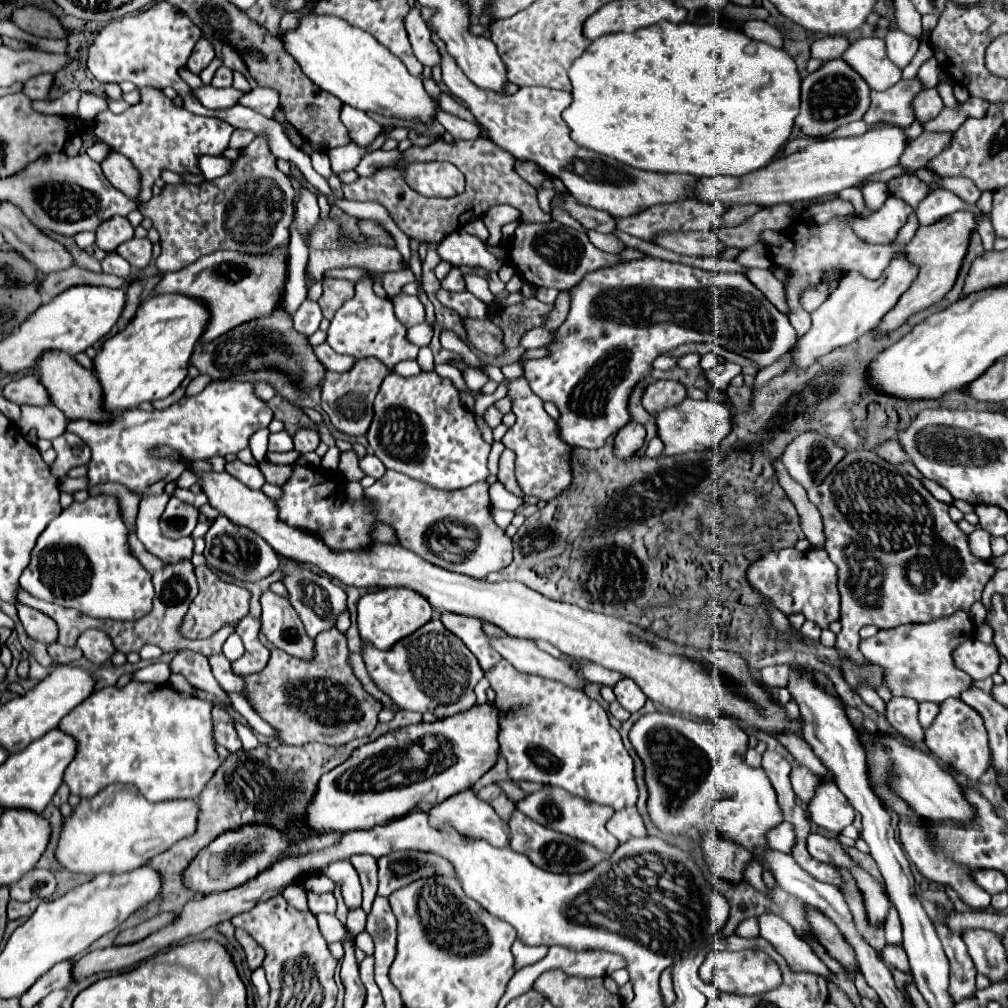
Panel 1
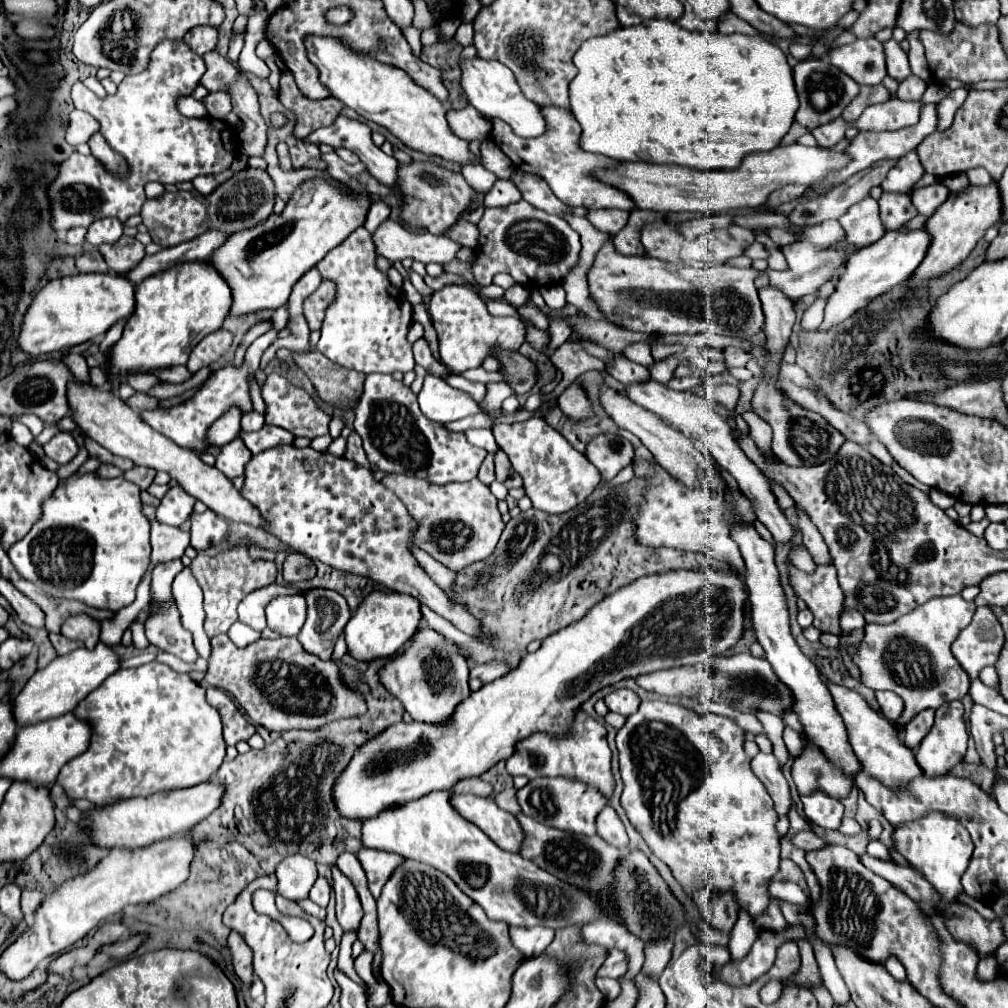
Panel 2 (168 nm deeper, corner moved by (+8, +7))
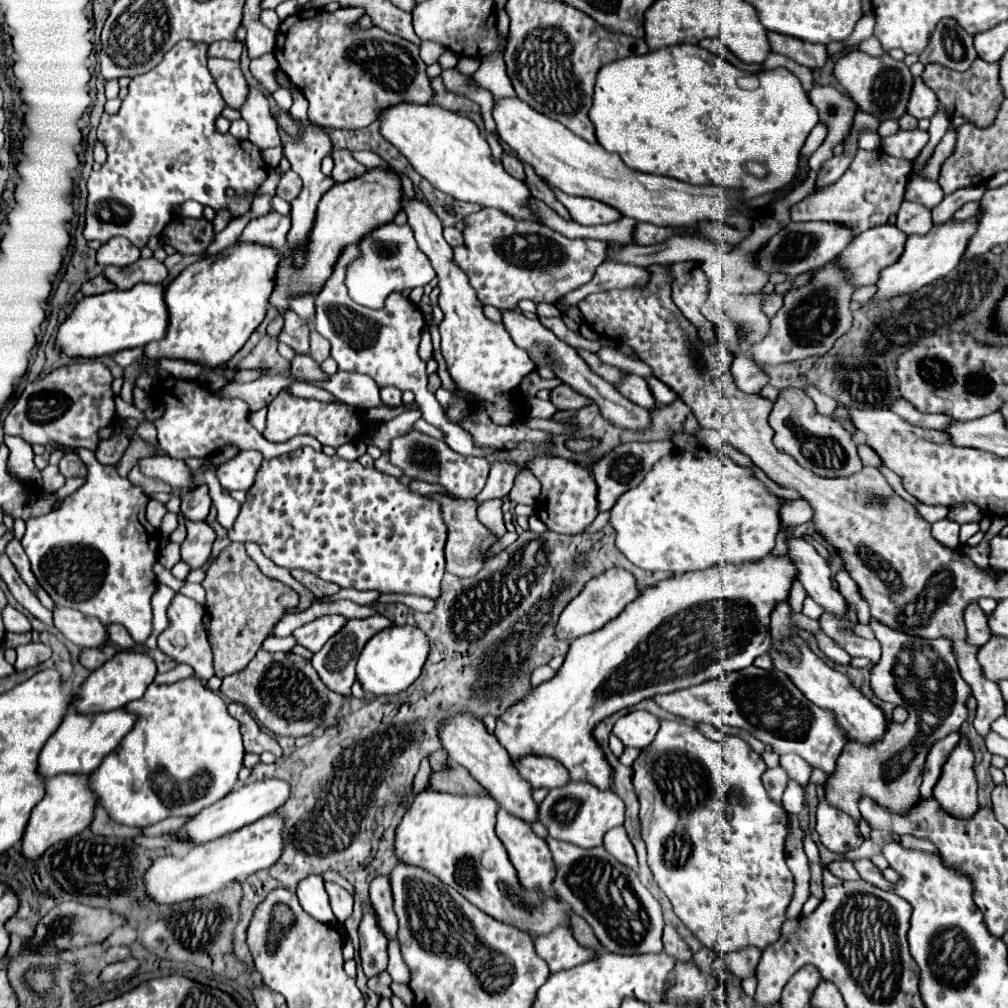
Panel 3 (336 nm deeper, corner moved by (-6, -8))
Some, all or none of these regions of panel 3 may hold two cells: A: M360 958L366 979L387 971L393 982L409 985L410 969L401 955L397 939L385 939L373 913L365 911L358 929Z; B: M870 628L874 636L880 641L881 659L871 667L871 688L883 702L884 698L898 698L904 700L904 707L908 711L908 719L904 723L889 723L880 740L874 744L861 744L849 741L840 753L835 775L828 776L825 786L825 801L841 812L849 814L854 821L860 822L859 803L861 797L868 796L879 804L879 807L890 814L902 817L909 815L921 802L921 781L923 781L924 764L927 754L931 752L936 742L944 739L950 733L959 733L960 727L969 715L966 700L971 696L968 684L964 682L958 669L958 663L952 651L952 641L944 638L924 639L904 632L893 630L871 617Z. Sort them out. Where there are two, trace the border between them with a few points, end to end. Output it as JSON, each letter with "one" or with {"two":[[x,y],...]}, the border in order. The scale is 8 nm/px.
{"A":{"two":[[389,940],[388,955],[387,970]]},"B":"one"}

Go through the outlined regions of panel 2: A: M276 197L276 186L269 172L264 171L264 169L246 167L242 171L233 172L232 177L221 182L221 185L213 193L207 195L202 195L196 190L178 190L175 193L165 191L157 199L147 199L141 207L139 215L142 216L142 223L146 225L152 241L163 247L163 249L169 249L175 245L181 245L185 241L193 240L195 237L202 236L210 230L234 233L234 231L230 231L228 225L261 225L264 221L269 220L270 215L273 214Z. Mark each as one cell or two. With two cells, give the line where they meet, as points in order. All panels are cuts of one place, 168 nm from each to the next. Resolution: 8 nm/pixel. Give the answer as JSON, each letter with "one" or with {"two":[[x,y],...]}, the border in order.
{"A":"one"}

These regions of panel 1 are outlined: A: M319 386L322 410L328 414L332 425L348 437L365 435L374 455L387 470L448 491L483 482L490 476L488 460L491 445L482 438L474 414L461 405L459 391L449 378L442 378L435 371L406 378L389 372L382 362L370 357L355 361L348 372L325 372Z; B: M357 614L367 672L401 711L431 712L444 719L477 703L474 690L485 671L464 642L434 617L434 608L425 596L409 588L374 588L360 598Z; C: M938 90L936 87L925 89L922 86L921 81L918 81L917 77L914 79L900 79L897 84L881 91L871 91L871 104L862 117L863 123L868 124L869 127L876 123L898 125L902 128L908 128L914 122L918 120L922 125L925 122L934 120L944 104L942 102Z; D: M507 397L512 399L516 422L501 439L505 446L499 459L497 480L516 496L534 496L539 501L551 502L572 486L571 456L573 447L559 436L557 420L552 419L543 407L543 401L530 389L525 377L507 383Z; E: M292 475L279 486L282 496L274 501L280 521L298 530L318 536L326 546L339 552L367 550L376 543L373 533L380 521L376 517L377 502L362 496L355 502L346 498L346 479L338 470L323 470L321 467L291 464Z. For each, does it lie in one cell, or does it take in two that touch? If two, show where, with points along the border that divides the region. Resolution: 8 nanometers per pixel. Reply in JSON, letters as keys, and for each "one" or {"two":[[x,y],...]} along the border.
{"A":{"two":[[390,373],[383,378],[379,385],[373,400],[373,415],[365,434]]},"B":{"two":[[433,617],[388,649],[380,649],[371,643],[363,642]]},"C":{"two":[[923,88],[912,100],[912,112],[915,119]]},"D":{"two":[[505,449],[508,448],[515,456],[514,475],[517,484],[524,494]]},"E":"one"}

